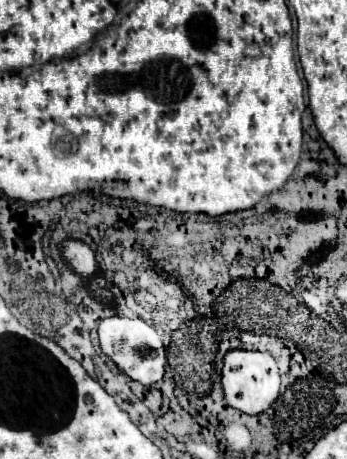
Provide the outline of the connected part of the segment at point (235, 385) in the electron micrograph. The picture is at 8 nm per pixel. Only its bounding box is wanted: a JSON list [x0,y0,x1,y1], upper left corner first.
[222,350,280,414]

